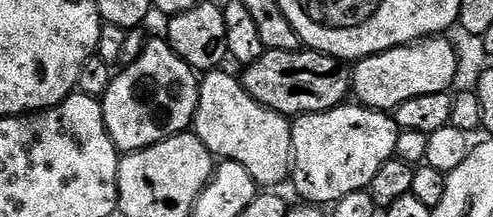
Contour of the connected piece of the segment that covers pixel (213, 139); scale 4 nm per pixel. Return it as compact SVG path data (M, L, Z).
M224 69L209 71L201 76L198 85L198 104L192 124L193 134L197 135L200 141L204 141L206 148L219 160L236 161L240 165L244 165L244 169L248 169L248 173L252 173L252 177L263 188L277 188L274 187L277 183L282 183L285 179L287 182L292 175L291 120L287 116L260 105L244 90L241 78L237 74L230 75L225 71Z

